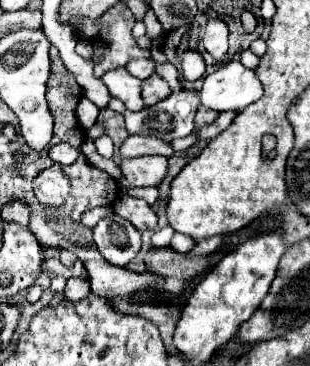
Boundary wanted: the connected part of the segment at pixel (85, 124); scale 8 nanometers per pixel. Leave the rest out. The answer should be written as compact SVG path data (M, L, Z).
M85 96L79 100L77 104L77 122L83 130L89 130L95 122L97 122L97 116L99 116L99 110L95 104L91 104Z

